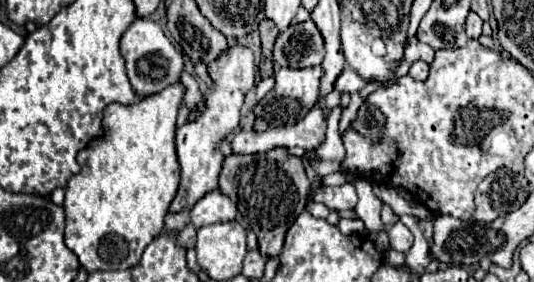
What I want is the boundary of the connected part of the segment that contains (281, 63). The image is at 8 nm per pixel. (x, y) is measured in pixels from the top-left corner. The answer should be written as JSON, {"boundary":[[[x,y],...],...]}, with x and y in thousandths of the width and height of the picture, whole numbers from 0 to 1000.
{"boundary":[[[582,67],[534,103],[511,167],[515,238],[575,245],[601,223],[605,195],[605,131]]]}

